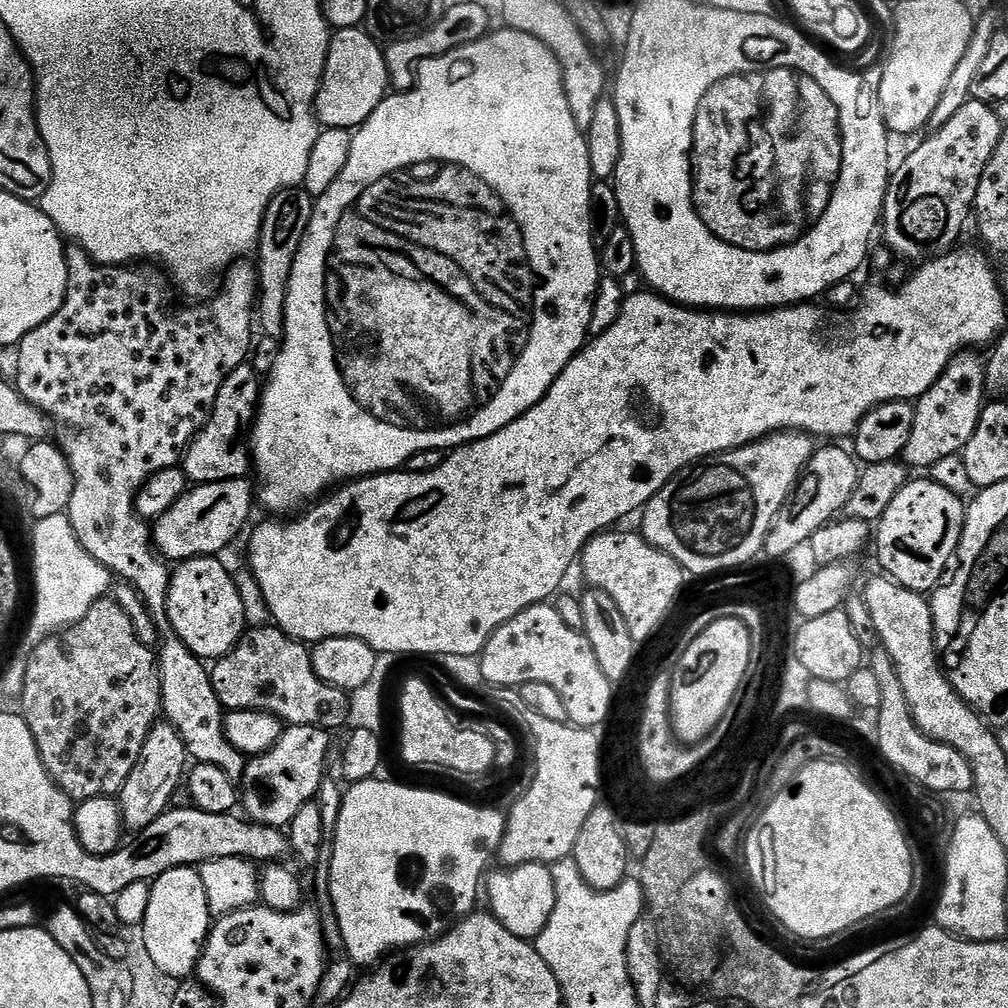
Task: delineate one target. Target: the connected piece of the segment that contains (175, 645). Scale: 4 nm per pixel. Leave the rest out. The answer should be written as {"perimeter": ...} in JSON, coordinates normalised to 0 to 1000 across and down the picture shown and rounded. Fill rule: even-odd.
{"perimeter":[[[167,629],[162,635],[163,632],[157,639],[157,666],[161,706],[166,717],[177,724],[188,751],[193,757],[216,760],[216,764],[224,767],[224,772],[241,775],[244,752],[239,746],[232,744],[232,740],[228,740],[224,732],[224,703],[210,680],[209,666],[173,629]]]}

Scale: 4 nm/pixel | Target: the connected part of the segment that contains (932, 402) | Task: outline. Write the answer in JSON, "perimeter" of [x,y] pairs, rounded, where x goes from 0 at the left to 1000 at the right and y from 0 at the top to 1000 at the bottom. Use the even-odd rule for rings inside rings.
{"perimeter":[[[964,347],[946,353],[940,360],[938,368],[931,375],[931,379],[927,379],[927,383],[923,383],[923,387],[919,387],[919,391],[915,391],[913,396],[908,398],[907,427],[903,427],[903,438],[899,438],[899,446],[895,453],[896,459],[900,460],[902,465],[924,466],[928,460],[935,458],[935,454],[953,451],[958,438],[966,435],[966,427],[970,423],[978,400],[978,361],[975,356],[971,357],[968,353],[971,352]]]}

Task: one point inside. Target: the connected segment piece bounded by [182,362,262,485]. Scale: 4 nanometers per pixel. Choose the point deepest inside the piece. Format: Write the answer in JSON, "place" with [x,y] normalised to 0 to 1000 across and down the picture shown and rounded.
{"place":[217,448]}

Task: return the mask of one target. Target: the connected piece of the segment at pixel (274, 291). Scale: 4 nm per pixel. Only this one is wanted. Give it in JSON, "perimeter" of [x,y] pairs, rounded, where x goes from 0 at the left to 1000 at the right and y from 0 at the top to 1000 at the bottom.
{"perimeter":[[[285,187],[271,196],[260,220],[256,243],[256,325],[266,333],[281,334],[284,292],[288,284],[288,268],[294,259],[296,244],[308,224],[311,195],[298,187]]]}

